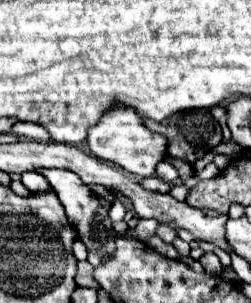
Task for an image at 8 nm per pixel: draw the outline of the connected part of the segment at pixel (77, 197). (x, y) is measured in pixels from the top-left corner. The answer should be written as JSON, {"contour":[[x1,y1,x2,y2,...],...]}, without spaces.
{"contour":[[50,168,46,172,40,172,42,176,46,176,46,180,50,182,52,190,56,192,58,200,62,202,62,206,66,208,68,220,70,224,74,224,74,230,78,234,78,240,84,242,86,250,88,250,88,262,98,268,104,264,104,260,108,260,114,254,114,238,116,232,112,230,112,220,108,216,108,208,102,206,100,198,70,170,58,170,58,168]]}

